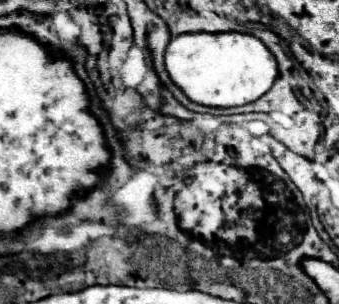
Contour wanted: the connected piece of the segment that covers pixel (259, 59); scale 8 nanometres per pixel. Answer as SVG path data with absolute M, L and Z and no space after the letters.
M197 32L171 38L165 50L165 70L191 102L215 108L255 102L277 78L277 62L267 46L259 38L241 32Z

